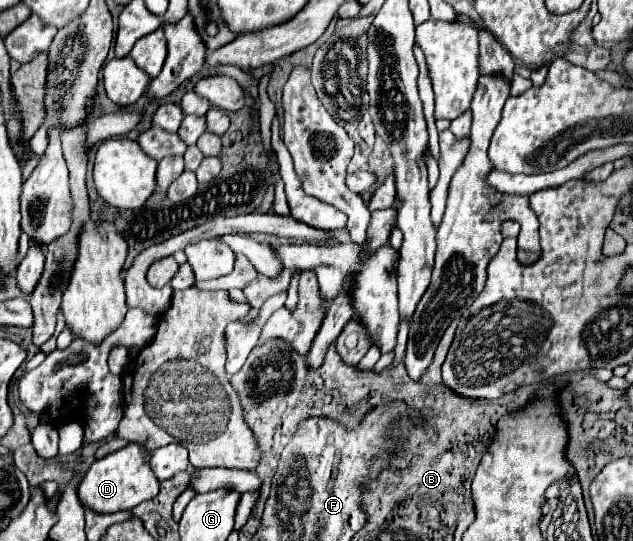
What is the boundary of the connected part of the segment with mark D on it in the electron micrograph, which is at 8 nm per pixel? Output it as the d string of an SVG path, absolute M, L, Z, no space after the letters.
M130 443L128 447L94 461L78 487L80 503L94 513L106 515L106 513L134 509L138 503L156 497L158 479L154 477L152 469L148 465L148 459L150 459L150 453L146 453L138 443Z

